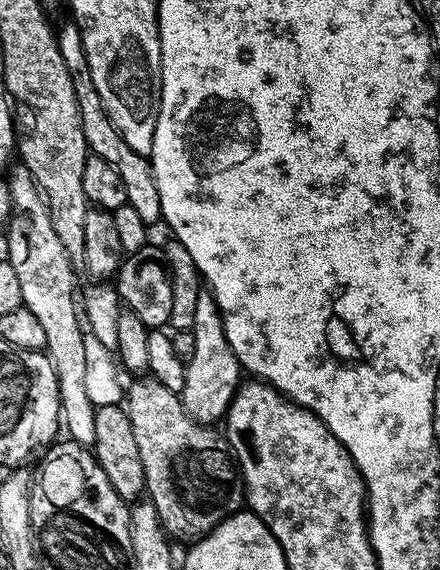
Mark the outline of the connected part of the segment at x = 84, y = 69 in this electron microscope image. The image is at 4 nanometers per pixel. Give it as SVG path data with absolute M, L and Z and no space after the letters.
M74 22L67 23L62 25L61 28L59 25L56 32L56 41L58 42L58 50L62 50L66 70L70 70L70 78L74 82L74 90L78 98L78 110L82 118L82 134L86 134L89 153L102 157L106 162L110 162L110 166L114 166L114 170L118 170L118 174L126 186L127 203L134 206L134 210L138 210L138 218L142 218L142 222L146 225L155 226L156 223L159 225L162 220L159 210L160 199L158 198L156 179L152 173L151 159L143 152L134 151L122 139L119 130L108 121L108 115L104 113L102 106L102 98L98 98L98 90L90 78L90 66L86 62L80 28Z

